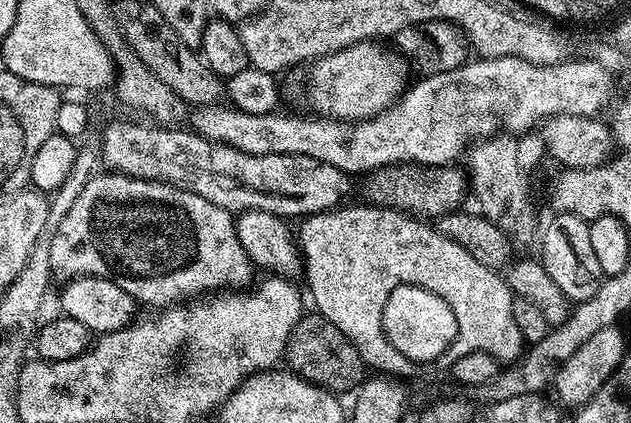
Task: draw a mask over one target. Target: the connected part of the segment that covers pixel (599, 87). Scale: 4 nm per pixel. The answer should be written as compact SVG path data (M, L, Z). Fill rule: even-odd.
M472 58L449 72L420 78L392 107L368 120L334 120L316 114L280 116L279 111L246 114L231 106L208 104L193 111L191 127L207 140L229 144L246 154L302 154L306 158L318 158L318 162L330 162L330 166L338 166L338 170L349 174L367 174L377 168L388 168L391 164L448 166L459 161L456 159L459 156L461 159L470 142L477 138L491 136L501 130L508 134L521 134L533 127L533 131L551 116L595 117L600 114L604 103L612 96L613 74L594 58L572 59L565 58L558 64L535 64L522 58Z

